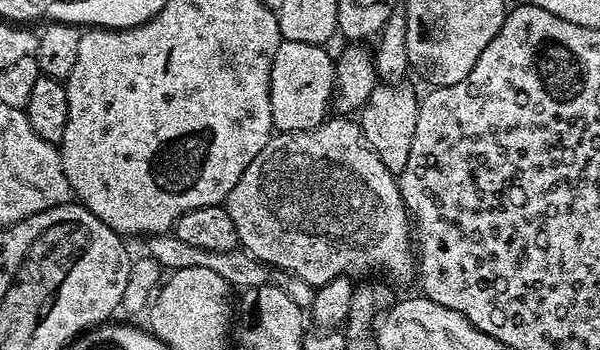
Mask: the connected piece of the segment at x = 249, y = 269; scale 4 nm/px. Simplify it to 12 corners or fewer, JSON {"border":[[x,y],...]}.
{"border":[[173,234],[145,251],[164,270],[212,270],[234,290],[272,283],[309,310],[315,285],[241,247],[200,250]]}

